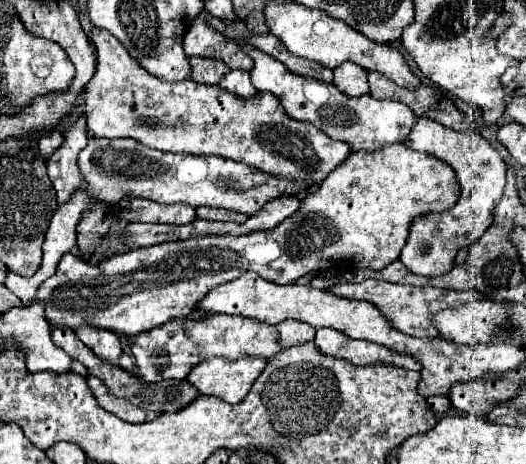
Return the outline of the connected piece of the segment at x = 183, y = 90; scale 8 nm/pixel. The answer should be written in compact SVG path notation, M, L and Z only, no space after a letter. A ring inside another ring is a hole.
M93 28L89 36L97 48L97 72L85 86L85 116L87 128L95 138L133 138L163 152L225 156L279 178L307 182L311 184L311 190L315 190L327 178L327 174L333 172L347 158L347 154L351 154L349 144L329 138L309 122L297 122L289 118L277 96L271 92L257 92L245 100L215 84L205 86L195 84L193 80L163 82L145 72L145 68L141 68L141 64L129 56L129 52L123 48L123 44L119 44L117 38L113 38L111 32Z

